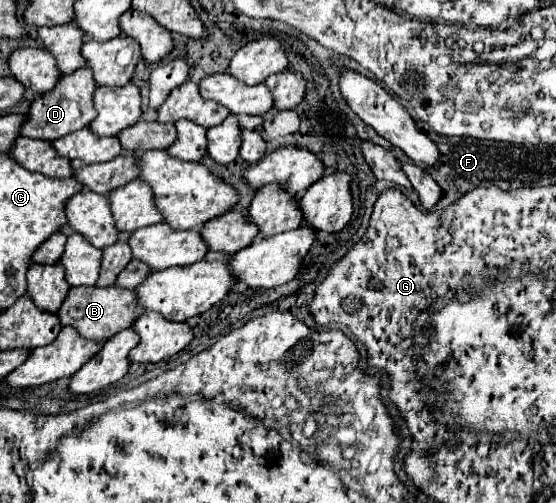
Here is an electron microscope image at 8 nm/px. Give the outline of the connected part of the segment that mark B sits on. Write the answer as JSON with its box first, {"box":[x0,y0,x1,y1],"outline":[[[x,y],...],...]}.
{"box":[56,286,138,342],"outline":[[[78,286],[78,288],[70,288],[66,300],[62,302],[56,314],[62,326],[76,328],[82,338],[94,340],[94,342],[106,342],[116,332],[130,328],[130,324],[136,320],[136,314],[138,314],[136,294],[134,290],[126,290],[118,286],[108,286],[108,288]]]}

